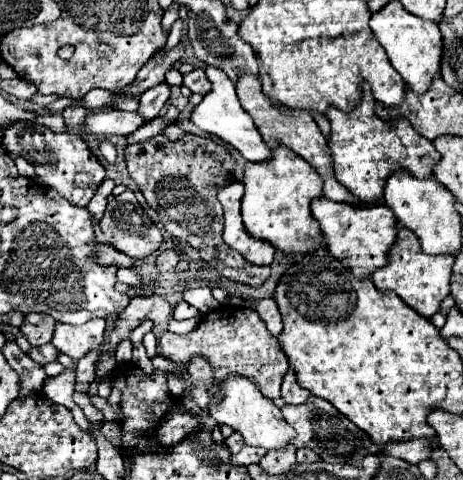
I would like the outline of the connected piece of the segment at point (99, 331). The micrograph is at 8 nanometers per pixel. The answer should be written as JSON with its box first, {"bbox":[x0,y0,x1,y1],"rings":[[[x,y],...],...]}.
{"bbox":[51,318,105,360],"rings":[[[95,318],[95,320],[89,320],[83,326],[57,324],[51,344],[59,352],[71,356],[73,360],[79,360],[87,352],[99,348],[103,338],[105,338],[105,322],[101,318]]]}

